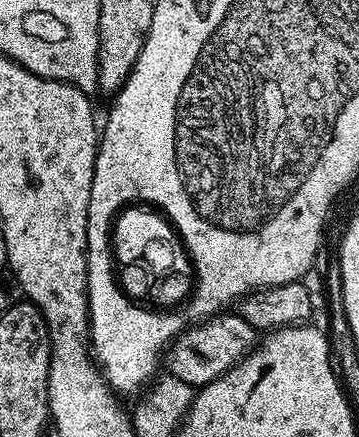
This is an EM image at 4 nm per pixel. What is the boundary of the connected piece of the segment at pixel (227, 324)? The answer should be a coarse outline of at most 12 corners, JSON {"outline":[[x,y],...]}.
{"outline":[[238,312],[183,330],[165,353],[170,376],[202,387],[257,345]]}

